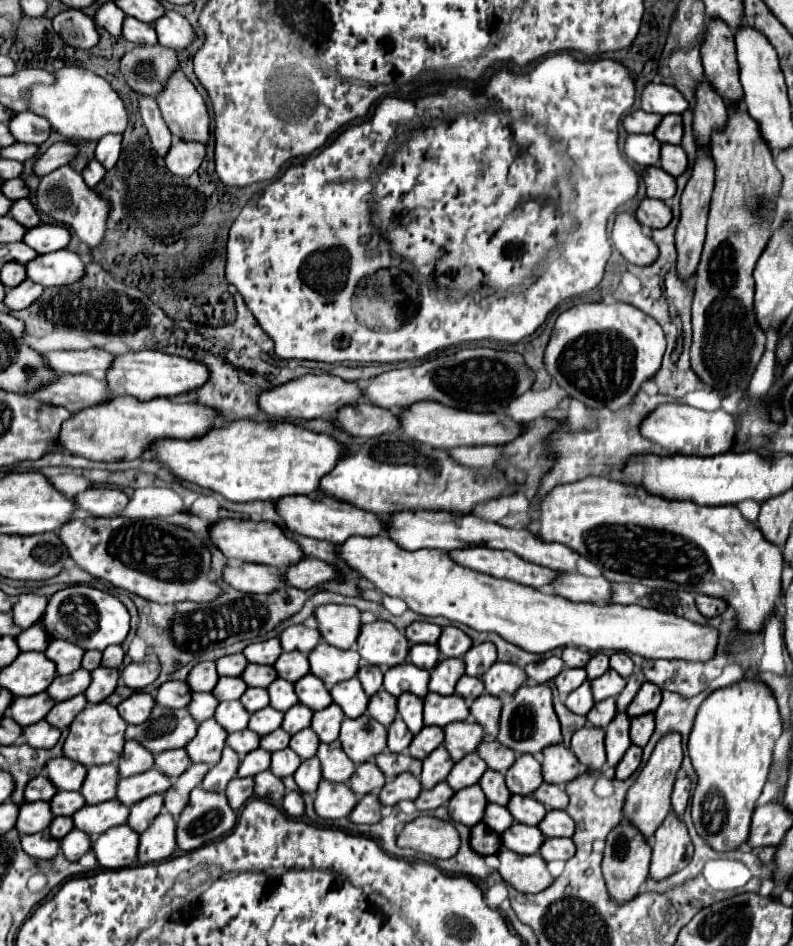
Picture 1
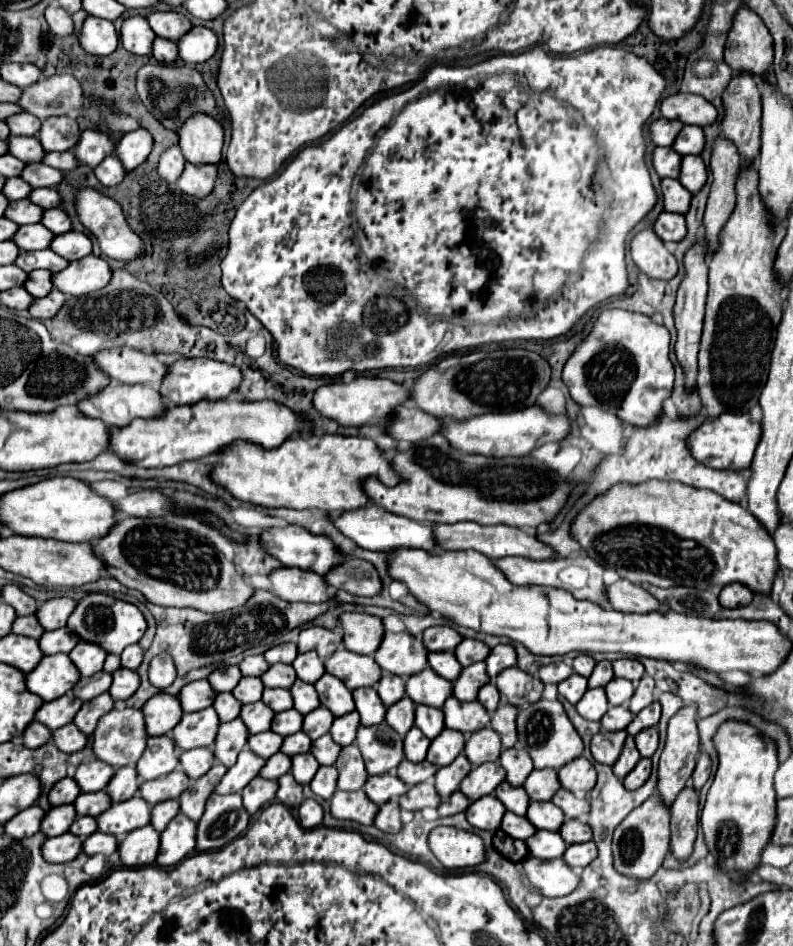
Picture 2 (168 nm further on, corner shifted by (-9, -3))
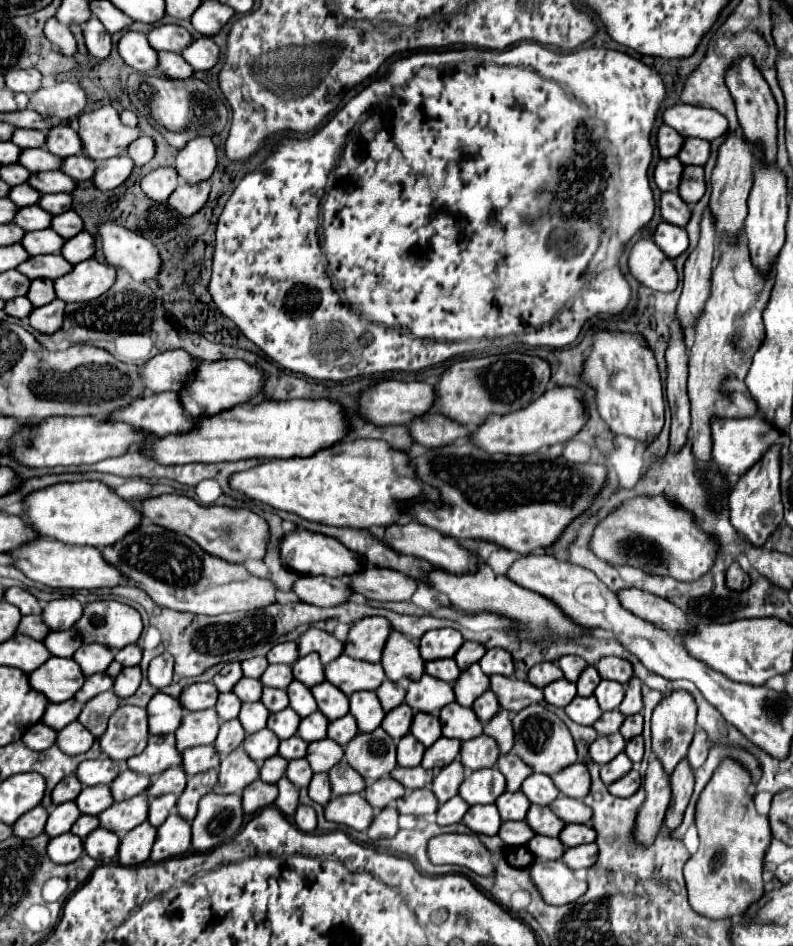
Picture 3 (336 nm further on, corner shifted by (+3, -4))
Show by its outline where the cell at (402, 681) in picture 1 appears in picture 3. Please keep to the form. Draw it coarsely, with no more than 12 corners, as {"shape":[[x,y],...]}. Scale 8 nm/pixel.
{"shape":[[430,675],[410,681],[406,703],[436,713],[454,701],[452,685]]}

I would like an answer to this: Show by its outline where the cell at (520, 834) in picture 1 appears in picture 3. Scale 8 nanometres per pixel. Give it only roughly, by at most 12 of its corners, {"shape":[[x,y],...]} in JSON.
{"shape":[[534,835],[526,843],[538,859],[560,859],[558,837]]}

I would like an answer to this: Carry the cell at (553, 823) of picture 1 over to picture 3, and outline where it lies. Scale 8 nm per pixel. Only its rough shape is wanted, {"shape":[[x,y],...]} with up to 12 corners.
{"shape":[[572,823],[560,831],[566,847],[592,843],[592,827]]}

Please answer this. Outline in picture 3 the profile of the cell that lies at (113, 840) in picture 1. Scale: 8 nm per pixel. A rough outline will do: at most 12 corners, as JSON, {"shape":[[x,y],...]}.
{"shape":[[144,821],[120,839],[120,865],[150,857],[156,829]]}

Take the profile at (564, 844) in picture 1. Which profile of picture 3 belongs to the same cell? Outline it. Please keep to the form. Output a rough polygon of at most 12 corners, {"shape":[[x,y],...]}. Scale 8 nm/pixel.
{"shape":[[596,843],[568,847],[562,861],[574,871],[592,867]]}

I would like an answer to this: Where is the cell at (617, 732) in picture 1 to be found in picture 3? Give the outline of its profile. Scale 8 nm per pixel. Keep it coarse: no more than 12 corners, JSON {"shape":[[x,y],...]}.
{"shape":[[626,753],[616,755],[602,765],[600,775],[606,785],[614,783],[628,769],[632,761]]}

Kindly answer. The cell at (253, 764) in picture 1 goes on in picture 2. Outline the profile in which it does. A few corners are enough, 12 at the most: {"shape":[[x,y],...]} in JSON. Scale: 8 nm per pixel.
{"shape":[[284,752],[266,760],[260,776],[278,780],[292,768]]}

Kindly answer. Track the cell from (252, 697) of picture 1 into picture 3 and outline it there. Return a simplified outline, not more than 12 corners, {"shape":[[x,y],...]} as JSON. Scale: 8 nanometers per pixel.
{"shape":[[264,687],[260,701],[270,713],[288,707],[282,689]]}

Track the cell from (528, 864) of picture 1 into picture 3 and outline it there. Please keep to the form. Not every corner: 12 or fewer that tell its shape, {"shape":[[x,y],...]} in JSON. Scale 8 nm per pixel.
{"shape":[[534,859],[530,879],[550,905],[586,893],[564,861]]}

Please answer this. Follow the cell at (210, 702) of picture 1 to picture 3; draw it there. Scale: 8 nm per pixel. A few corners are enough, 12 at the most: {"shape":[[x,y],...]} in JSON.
{"shape":[[220,693],[214,709],[222,721],[236,719],[242,701]]}

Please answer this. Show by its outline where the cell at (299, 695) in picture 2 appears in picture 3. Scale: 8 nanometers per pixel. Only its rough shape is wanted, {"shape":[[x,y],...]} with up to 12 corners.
{"shape":[[300,681],[286,691],[290,707],[300,717],[318,709],[312,691]]}

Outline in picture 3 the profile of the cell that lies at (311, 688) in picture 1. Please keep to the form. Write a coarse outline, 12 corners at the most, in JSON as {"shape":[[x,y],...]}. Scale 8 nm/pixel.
{"shape":[[332,683],[312,687],[318,709],[336,721],[348,713],[348,697]]}

